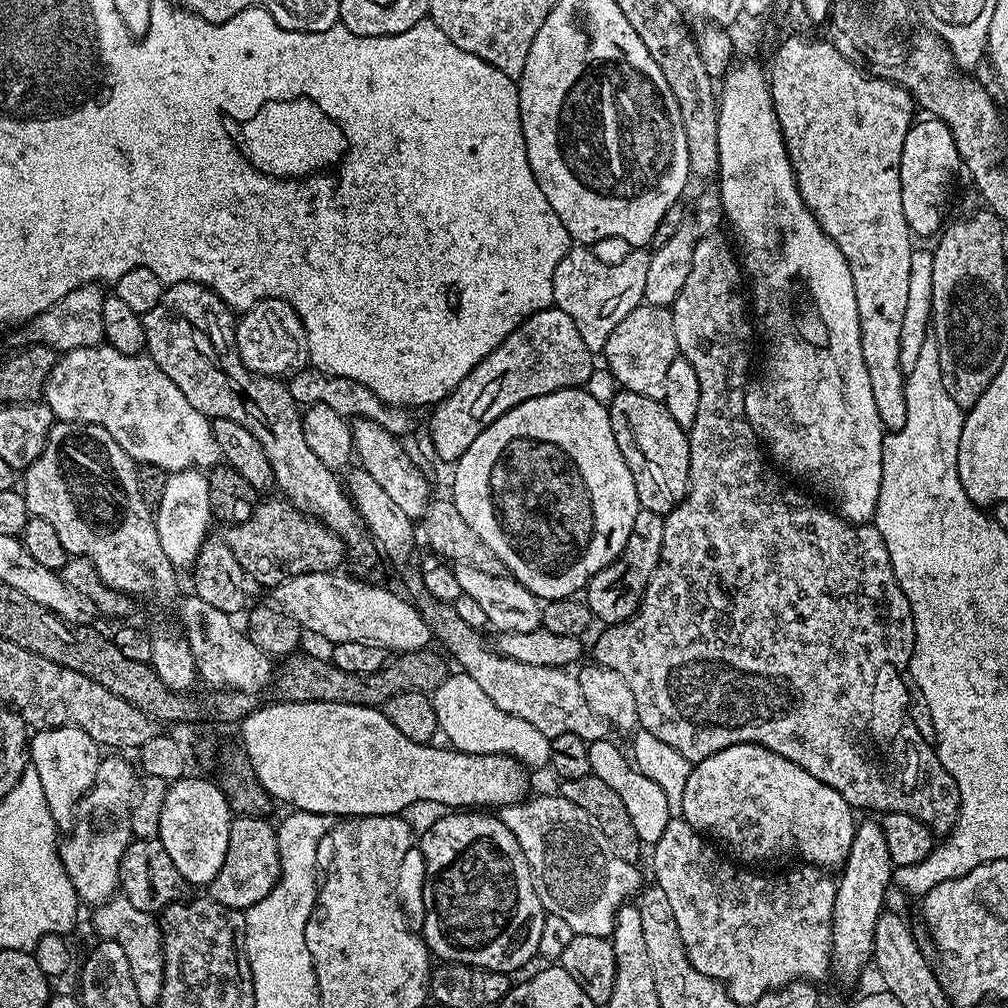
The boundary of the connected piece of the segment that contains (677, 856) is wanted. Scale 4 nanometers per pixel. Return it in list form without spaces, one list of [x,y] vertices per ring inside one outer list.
[[[683,818],[669,820],[661,832],[664,833],[652,852],[655,883],[666,890],[678,934],[694,970],[720,981],[730,998],[742,1006],[755,1006],[762,994],[786,986],[792,980],[820,982],[824,975],[829,975],[836,880],[828,877],[831,875],[825,869],[800,866],[804,868],[781,876],[759,876],[731,859],[723,860],[716,853],[717,845],[695,832]]]

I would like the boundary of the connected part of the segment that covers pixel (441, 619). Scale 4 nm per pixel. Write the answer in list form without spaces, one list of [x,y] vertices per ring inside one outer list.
[[[412,568],[406,569],[404,584],[408,587],[407,595],[414,598],[433,635],[444,643],[443,651],[464,667],[461,668],[463,675],[478,682],[478,687],[490,697],[494,706],[506,710],[506,714],[514,714],[514,718],[530,722],[530,726],[542,730],[542,734],[549,738],[558,734],[578,734],[578,738],[591,742],[609,735],[610,725],[594,714],[594,710],[590,710],[590,702],[586,702],[582,694],[580,681],[573,673],[571,676],[571,671],[550,666],[526,666],[526,662],[514,662],[514,658],[506,658],[495,647],[488,645],[487,648],[480,637],[483,636],[481,629],[466,626],[451,603],[435,600],[424,591],[424,578],[419,571],[416,573]]]

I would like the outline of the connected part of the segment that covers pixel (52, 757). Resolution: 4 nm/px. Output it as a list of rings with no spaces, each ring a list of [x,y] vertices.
[[[42,728],[31,737],[30,767],[38,770],[38,778],[42,778],[46,806],[50,806],[57,829],[68,830],[76,823],[76,810],[81,798],[92,788],[101,759],[100,745],[77,728]]]

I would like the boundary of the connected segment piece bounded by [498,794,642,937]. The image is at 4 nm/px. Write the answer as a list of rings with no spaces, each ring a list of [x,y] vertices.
[[[559,794],[534,796],[521,800],[519,804],[504,805],[498,815],[510,834],[518,838],[522,854],[526,854],[526,862],[532,871],[536,893],[545,913],[563,918],[575,935],[611,937],[618,910],[641,891],[639,867],[626,862],[612,849],[606,834],[602,834],[582,806],[574,806],[574,802]]]

